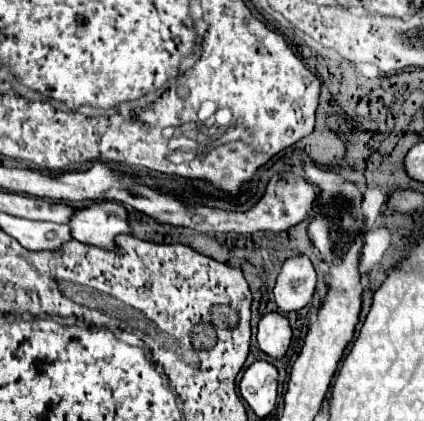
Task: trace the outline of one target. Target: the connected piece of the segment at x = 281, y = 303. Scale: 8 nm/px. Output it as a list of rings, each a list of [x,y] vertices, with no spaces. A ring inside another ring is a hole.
[[[306,254],[290,256],[274,286],[274,298],[280,312],[300,310],[310,304],[316,290],[316,268]]]

